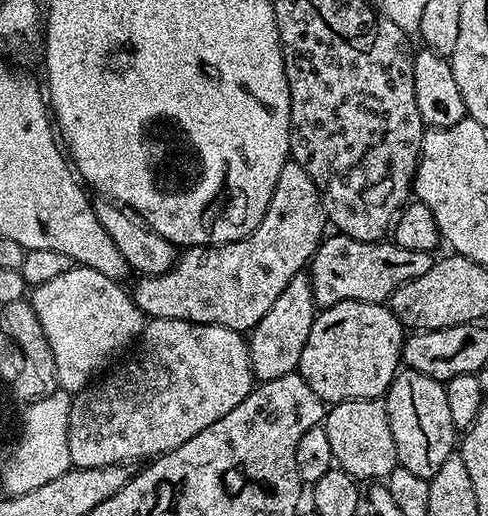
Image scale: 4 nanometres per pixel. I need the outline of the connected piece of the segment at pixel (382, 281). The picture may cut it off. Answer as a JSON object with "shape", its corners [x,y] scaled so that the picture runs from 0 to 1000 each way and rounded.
{"shape":[[[682,450],[641,490],[629,531],[639,545],[652,595],[684,593],[697,585],[789,589],[820,554],[867,535],[867,527],[887,517],[889,506],[889,494],[881,488],[842,488],[842,481],[818,481],[801,465],[746,469]]]}

